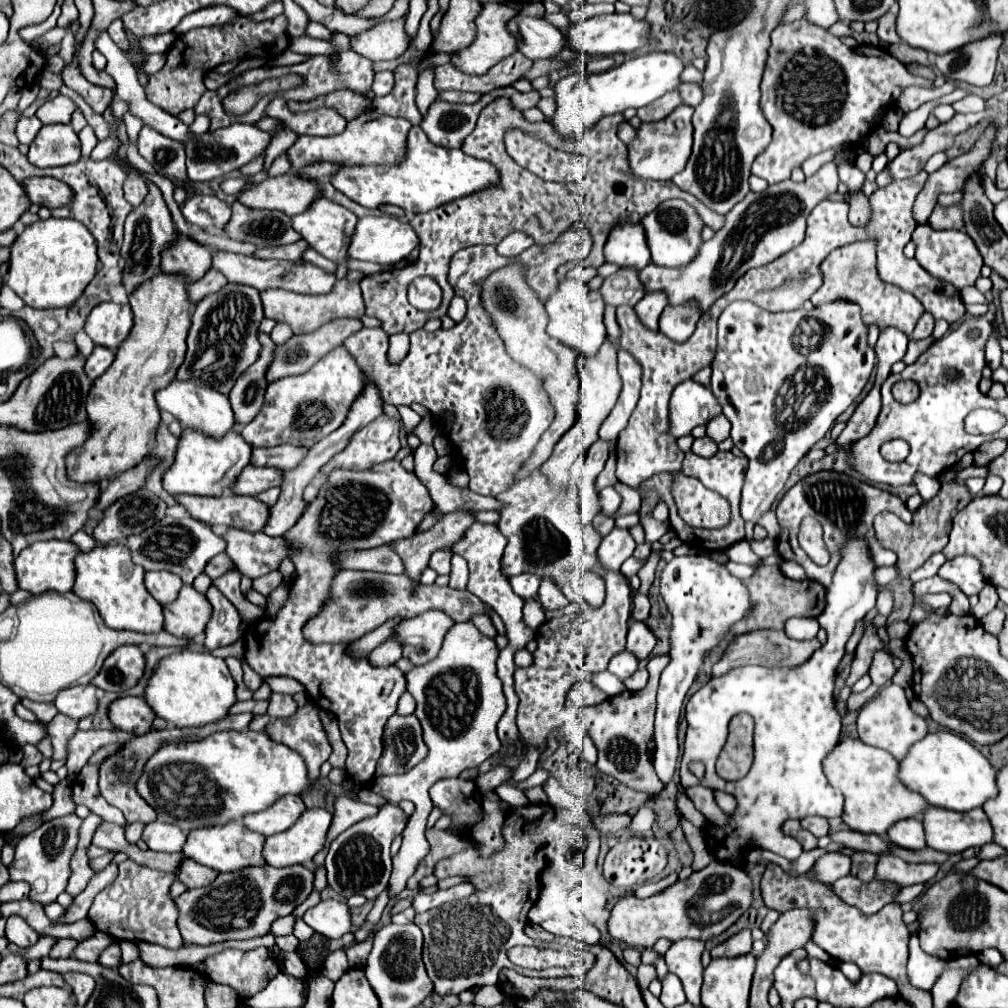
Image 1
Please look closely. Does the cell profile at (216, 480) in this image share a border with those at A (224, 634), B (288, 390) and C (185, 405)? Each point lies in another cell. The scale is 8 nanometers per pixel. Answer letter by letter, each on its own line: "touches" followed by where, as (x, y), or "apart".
A: apart
B: touches (244, 439)
C: touches (208, 433)

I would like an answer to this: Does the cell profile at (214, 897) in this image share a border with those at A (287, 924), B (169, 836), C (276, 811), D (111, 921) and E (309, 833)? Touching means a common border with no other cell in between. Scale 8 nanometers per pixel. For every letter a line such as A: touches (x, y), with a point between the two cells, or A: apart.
A: touches (277, 919)
B: apart
C: apart
D: touches (177, 922)
E: touches (287, 865)

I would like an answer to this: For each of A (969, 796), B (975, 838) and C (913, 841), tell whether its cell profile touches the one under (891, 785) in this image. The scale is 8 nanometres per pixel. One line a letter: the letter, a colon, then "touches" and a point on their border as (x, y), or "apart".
A: touches (908, 788)
B: touches (922, 811)
C: touches (901, 819)

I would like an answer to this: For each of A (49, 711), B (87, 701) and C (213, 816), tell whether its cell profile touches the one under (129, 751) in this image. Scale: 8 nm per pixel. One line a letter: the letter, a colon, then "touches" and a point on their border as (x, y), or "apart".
A: apart
B: apart
C: touches (139, 775)

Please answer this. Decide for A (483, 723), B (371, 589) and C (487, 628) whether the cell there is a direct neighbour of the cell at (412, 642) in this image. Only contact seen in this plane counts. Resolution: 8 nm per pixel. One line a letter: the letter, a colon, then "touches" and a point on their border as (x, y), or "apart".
A: touches (438, 650)
B: touches (433, 610)
C: apart

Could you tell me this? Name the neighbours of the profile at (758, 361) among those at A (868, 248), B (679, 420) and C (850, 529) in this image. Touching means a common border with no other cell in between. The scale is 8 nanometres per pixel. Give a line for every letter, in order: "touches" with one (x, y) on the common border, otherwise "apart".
A: touches (847, 302)
B: touches (716, 399)
C: touches (779, 498)

